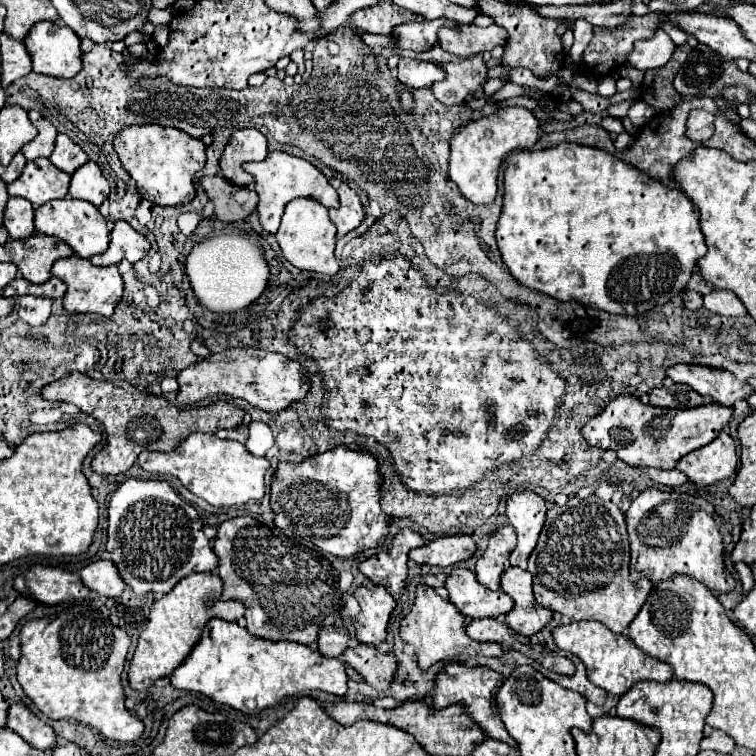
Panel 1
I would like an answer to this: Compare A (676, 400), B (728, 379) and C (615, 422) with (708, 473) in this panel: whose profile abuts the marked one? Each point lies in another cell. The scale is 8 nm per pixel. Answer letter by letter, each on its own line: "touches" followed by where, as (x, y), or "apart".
A: apart
B: apart
C: touches (697, 448)

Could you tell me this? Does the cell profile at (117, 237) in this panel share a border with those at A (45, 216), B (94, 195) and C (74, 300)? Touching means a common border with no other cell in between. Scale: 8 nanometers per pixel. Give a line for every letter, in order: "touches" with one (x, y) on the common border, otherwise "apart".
A: touches (106, 249)
B: apart
C: touches (100, 265)

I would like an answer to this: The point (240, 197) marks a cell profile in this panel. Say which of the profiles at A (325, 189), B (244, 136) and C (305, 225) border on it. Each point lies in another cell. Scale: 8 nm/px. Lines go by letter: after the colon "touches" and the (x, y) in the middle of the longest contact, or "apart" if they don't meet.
A: touches (258, 197)
B: touches (233, 182)
C: apart

